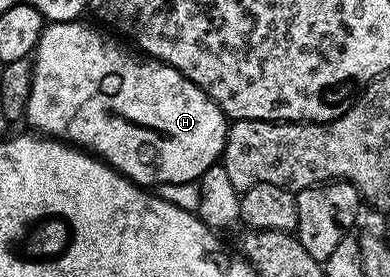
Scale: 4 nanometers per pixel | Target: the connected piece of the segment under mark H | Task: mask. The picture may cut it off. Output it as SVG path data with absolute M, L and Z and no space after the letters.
M84 20L54 21L46 24L41 33L37 48L31 54L33 62L33 78L31 79L31 91L25 104L24 120L29 121L28 128L46 137L52 137L58 141L64 141L74 147L80 147L88 151L94 157L102 160L118 173L124 175L128 181L134 181L142 187L158 187L163 184L183 184L188 181L200 182L201 176L213 165L218 164L222 153L225 151L225 137L229 133L230 122L212 99L195 83L186 79L178 69L172 69L163 61L156 60L140 51L134 52L124 40L116 36L101 38L97 29L84 25Z

